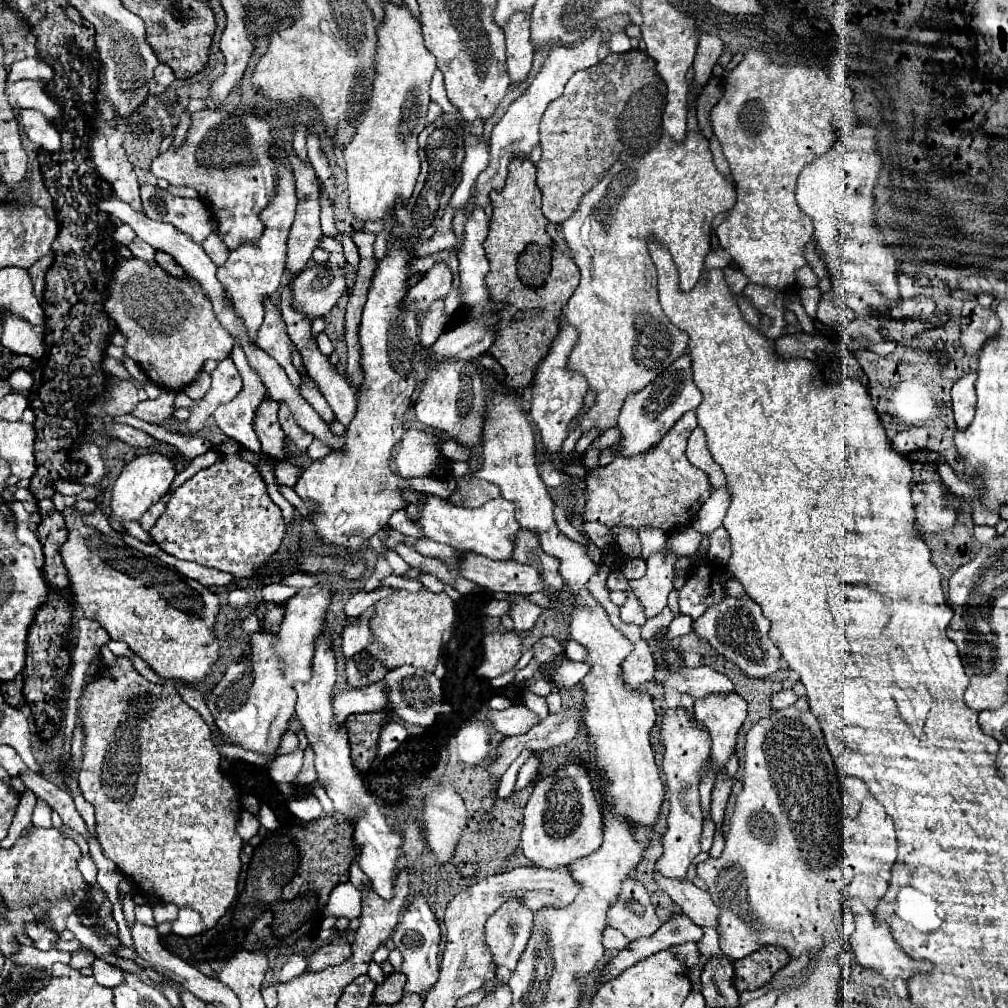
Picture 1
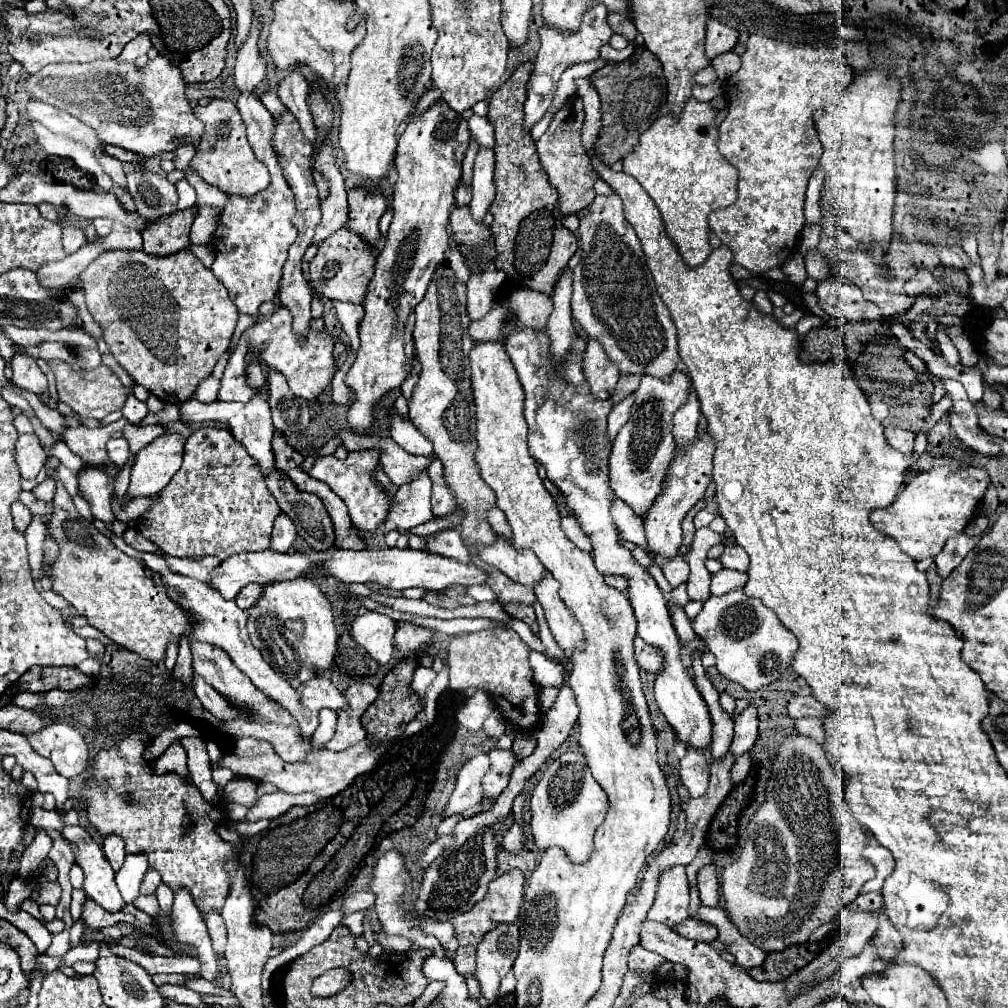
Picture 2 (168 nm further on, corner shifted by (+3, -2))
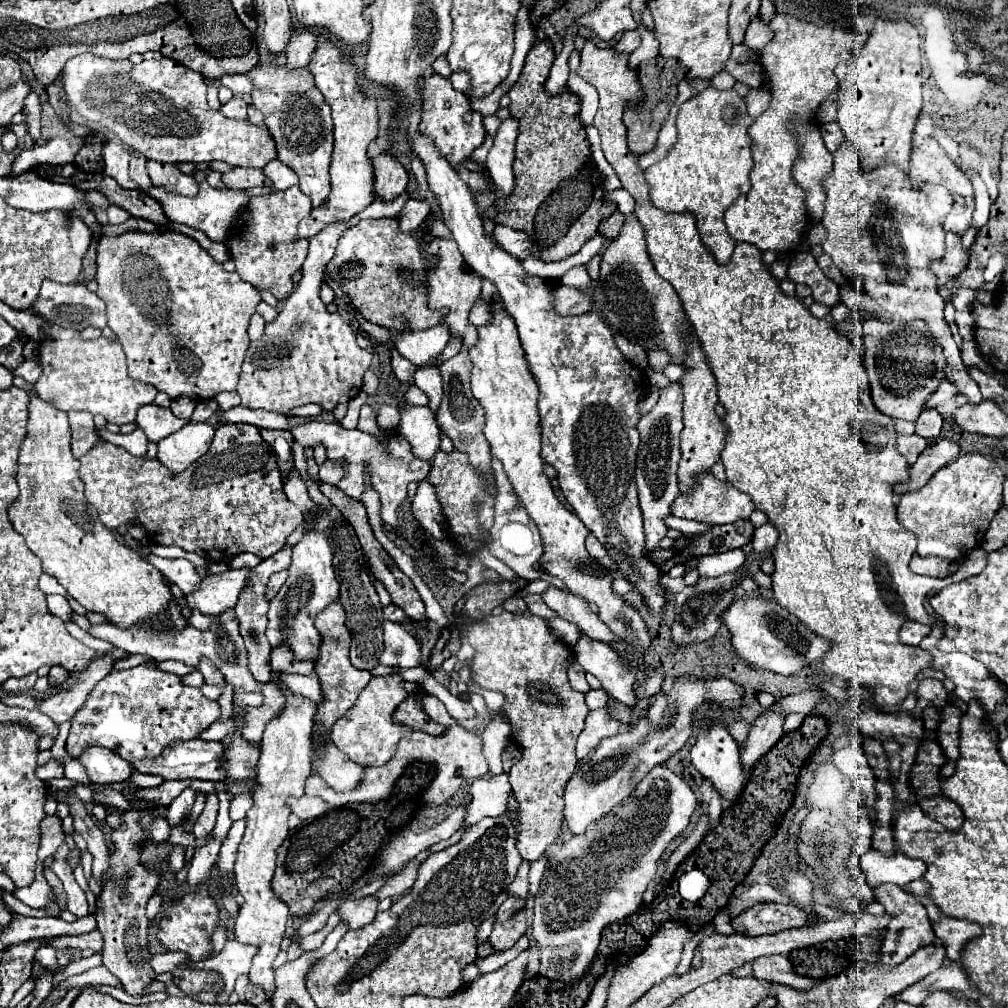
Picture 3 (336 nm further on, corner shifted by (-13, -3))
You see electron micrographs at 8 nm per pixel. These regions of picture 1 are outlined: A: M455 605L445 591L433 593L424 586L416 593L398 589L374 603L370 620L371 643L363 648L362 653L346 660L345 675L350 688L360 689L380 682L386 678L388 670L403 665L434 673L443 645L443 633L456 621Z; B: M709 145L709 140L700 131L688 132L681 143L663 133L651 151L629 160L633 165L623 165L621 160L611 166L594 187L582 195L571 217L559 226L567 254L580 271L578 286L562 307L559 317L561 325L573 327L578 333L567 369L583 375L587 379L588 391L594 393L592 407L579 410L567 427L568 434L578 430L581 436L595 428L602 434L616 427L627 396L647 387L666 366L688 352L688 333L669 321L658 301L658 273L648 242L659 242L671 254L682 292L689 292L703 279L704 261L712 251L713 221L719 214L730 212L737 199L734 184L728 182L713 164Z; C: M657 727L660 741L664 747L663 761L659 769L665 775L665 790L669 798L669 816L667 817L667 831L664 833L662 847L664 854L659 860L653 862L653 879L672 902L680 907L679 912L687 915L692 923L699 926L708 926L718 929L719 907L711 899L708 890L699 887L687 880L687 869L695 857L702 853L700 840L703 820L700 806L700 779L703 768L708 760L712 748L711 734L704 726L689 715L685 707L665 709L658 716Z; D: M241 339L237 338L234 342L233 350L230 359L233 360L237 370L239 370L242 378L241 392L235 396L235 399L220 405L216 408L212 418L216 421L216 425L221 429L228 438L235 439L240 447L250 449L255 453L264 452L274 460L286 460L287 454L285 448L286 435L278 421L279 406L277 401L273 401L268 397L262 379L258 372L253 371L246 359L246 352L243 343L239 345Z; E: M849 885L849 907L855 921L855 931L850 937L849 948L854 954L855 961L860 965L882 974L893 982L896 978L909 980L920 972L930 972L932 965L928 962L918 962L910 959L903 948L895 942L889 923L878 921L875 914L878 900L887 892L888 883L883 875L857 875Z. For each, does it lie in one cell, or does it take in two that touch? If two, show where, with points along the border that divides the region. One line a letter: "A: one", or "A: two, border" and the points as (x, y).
A: two, border (363, 652), (366, 651), (371, 654), (387, 670)
B: one
C: two, border (655, 870), (668, 877), (684, 878), (686, 880)
D: two, border (267, 396), (258, 404), (252, 419), (253, 430), (257, 435), (262, 451)
E: two, border (851, 895), (859, 898), (874, 914)

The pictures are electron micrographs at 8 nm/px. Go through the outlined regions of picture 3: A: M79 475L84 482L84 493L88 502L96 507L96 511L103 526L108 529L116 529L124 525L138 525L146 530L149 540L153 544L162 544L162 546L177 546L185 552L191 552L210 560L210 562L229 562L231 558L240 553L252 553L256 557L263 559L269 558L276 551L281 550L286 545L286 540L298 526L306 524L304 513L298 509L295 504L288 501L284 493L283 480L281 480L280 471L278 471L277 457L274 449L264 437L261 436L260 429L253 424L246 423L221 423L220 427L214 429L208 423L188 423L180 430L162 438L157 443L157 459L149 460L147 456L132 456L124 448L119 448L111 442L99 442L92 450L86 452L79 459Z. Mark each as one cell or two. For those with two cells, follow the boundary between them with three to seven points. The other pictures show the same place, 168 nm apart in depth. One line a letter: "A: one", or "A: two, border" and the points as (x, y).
A: two, border (215, 429), (209, 448), (177, 476), (170, 473), (157, 458)

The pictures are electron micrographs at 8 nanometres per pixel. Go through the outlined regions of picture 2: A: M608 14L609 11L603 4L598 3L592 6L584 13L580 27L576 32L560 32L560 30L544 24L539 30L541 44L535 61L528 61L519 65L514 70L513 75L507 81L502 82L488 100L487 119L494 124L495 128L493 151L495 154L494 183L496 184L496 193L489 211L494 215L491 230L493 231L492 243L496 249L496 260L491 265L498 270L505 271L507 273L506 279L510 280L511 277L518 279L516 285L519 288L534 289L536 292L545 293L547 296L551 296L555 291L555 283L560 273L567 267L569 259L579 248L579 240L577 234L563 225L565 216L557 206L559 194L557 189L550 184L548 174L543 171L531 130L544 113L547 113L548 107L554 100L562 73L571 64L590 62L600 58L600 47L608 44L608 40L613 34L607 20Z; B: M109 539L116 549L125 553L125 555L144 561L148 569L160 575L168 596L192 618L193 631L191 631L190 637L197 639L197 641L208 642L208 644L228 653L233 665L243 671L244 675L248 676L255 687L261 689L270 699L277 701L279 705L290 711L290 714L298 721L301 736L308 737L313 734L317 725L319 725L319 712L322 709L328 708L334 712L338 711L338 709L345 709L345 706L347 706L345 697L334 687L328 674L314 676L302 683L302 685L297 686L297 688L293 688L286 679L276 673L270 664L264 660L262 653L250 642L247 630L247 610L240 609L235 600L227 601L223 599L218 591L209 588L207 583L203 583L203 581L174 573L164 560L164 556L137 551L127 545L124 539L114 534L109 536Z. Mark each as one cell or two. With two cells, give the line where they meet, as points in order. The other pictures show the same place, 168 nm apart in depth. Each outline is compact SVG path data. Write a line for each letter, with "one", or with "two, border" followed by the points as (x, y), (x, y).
A: two, border (533, 61), (522, 107), (522, 125), (526, 130), (530, 130)
B: one

